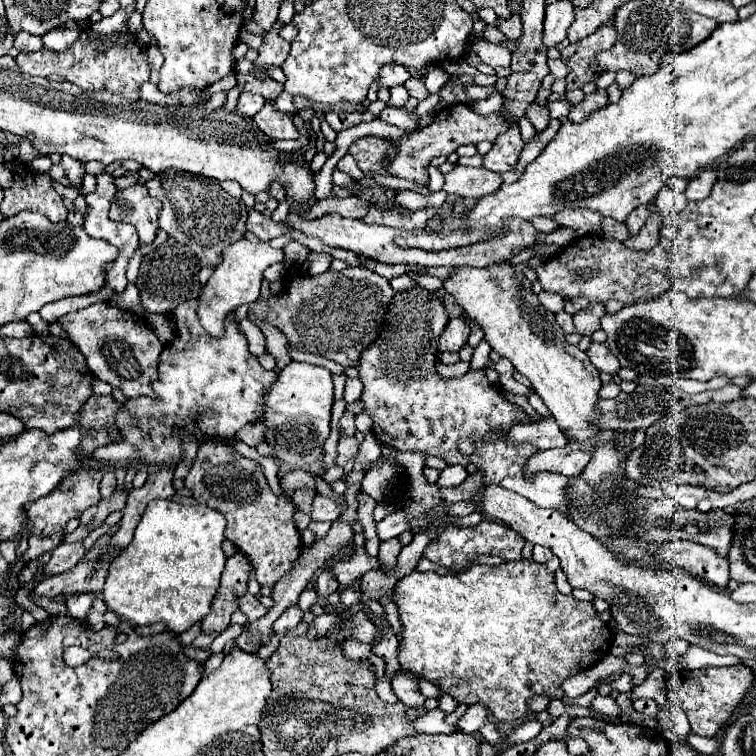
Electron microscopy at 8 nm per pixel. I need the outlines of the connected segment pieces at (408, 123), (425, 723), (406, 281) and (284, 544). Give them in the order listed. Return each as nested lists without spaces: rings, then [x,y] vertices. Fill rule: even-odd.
[[[384,108],[382,120],[402,128],[402,130],[416,130],[420,124],[420,116],[416,112],[406,112],[406,108]]]
[[[440,708],[436,710],[428,710],[424,716],[420,716],[418,720],[414,720],[414,730],[420,734],[436,734],[436,732],[452,732],[456,730],[454,726],[448,726],[444,722],[444,712]]]
[[[402,275],[389,280],[395,292],[402,292],[404,290],[410,290],[414,286],[418,286],[408,275]]]
[[[204,442],[198,448],[196,462],[184,478],[184,484],[192,490],[194,498],[218,510],[226,518],[224,536],[250,558],[260,584],[276,584],[294,566],[302,550],[300,532],[292,518],[294,506],[288,498],[276,496],[268,488],[258,462],[240,456],[228,444]]]

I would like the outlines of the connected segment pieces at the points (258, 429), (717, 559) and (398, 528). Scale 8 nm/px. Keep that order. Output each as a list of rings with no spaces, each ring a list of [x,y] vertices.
[[[252,422],[246,428],[242,428],[236,438],[242,440],[244,444],[248,444],[248,446],[256,446],[258,442],[264,440],[264,430],[266,430],[266,426],[262,422]]]
[[[670,540],[659,549],[660,557],[673,568],[688,570],[702,582],[726,588],[728,584],[728,560],[714,550],[684,540]]]
[[[400,510],[388,514],[388,516],[376,524],[376,532],[381,541],[396,538],[404,530],[408,530],[408,524],[406,524],[406,514],[400,512]]]

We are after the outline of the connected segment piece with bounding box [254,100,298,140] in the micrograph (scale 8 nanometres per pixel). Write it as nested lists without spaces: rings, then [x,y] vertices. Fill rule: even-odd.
[[[268,100],[264,104],[264,108],[254,116],[254,122],[258,124],[258,128],[262,132],[266,132],[274,140],[282,140],[282,138],[296,140],[298,138],[298,132],[296,132],[294,124],[292,124],[292,118],[288,114],[284,114],[284,112],[274,110],[272,100]]]

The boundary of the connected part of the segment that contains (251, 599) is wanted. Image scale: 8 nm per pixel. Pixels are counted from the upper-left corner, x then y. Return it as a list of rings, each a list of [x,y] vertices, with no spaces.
[[[252,594],[240,596],[240,598],[238,598],[238,608],[248,616],[248,620],[250,620],[250,622],[258,620],[260,616],[264,616],[264,614],[268,612],[268,610],[260,604],[260,600],[258,600],[256,596],[252,596]]]

